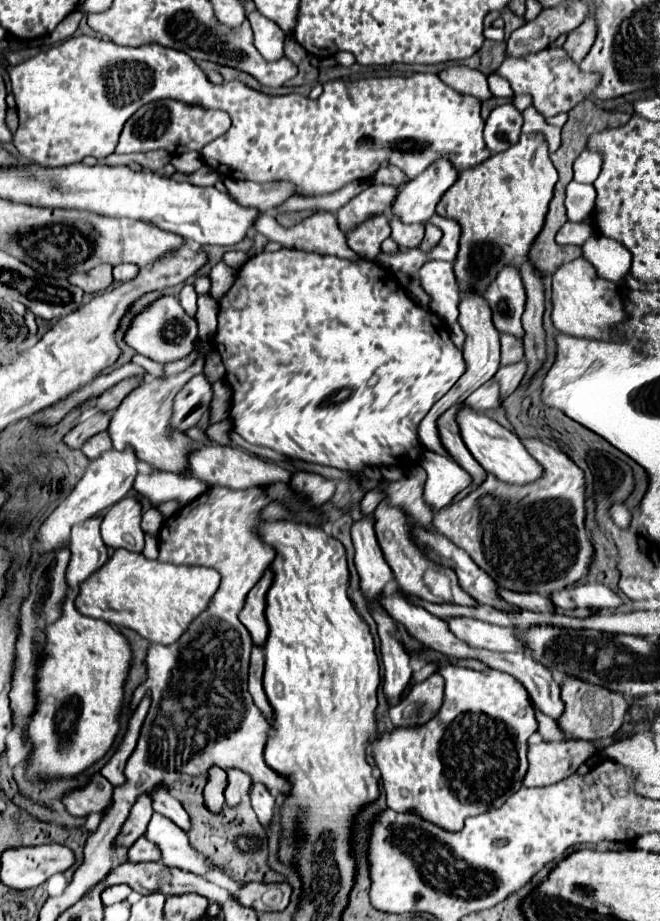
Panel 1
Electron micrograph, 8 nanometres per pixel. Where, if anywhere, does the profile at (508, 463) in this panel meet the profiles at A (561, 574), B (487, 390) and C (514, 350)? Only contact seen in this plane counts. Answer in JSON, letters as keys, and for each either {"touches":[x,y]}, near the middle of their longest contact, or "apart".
{"A":{"touches":[531,458]},"B":{"touches":[474,408]},"C":"apart"}

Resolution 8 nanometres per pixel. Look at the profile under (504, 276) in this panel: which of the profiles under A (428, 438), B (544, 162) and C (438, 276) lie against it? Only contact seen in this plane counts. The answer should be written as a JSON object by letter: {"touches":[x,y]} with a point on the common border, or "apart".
{"A":{"touches":[491,314]},"B":{"touches":[498,272]},"C":"apart"}

